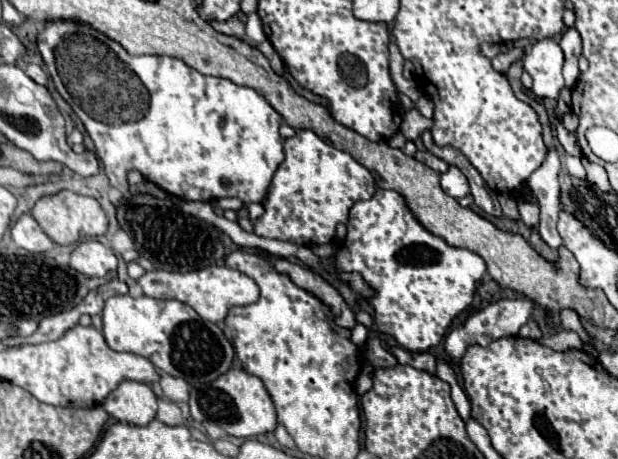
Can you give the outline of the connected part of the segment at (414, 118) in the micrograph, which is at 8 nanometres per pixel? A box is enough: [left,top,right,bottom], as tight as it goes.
[401,107,431,141]

